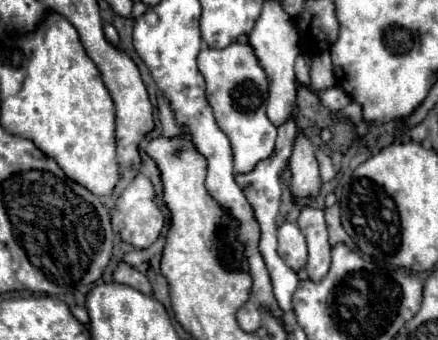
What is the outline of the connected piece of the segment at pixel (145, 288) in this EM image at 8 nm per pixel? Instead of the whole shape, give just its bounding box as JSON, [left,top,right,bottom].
[113,261,151,295]

